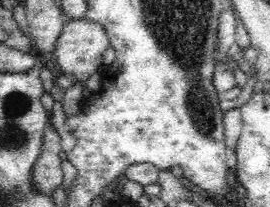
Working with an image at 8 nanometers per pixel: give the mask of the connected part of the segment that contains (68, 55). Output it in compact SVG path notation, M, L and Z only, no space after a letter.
M84 18L66 20L52 51L60 70L84 84L95 72L100 72L101 56L108 48L104 27Z

